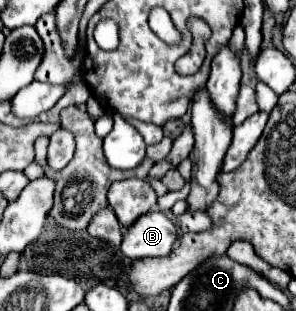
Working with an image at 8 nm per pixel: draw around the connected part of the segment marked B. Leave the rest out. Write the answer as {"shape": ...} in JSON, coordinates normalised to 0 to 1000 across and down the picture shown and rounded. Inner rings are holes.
{"shape":[[[507,678],[419,743],[419,775],[405,801],[432,833],[554,826],[581,807],[595,768],[595,723],[554,685]]]}

